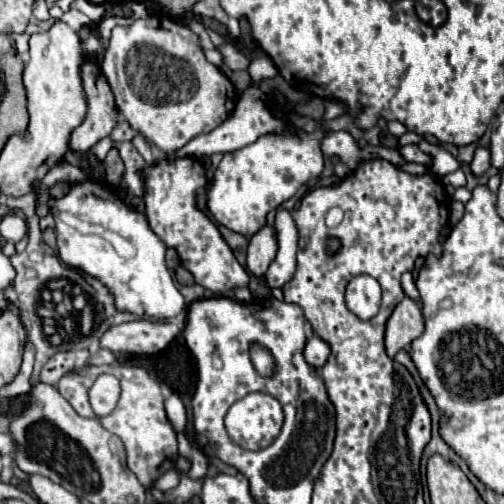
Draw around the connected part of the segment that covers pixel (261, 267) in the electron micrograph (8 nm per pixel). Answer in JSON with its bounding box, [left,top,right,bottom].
[246,226,276,278]

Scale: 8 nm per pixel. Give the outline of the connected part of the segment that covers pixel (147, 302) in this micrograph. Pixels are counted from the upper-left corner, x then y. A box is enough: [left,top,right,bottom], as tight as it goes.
[48,180,186,320]

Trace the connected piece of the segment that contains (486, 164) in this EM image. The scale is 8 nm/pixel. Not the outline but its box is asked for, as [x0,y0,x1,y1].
[470,148,490,176]

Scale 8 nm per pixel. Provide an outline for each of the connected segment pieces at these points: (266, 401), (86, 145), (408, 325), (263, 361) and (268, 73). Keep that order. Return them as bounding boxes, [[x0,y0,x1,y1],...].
[[226,394,284,451],[70,58,118,152],[384,298,424,358],[250,344,274,376],[248,54,278,82]]

